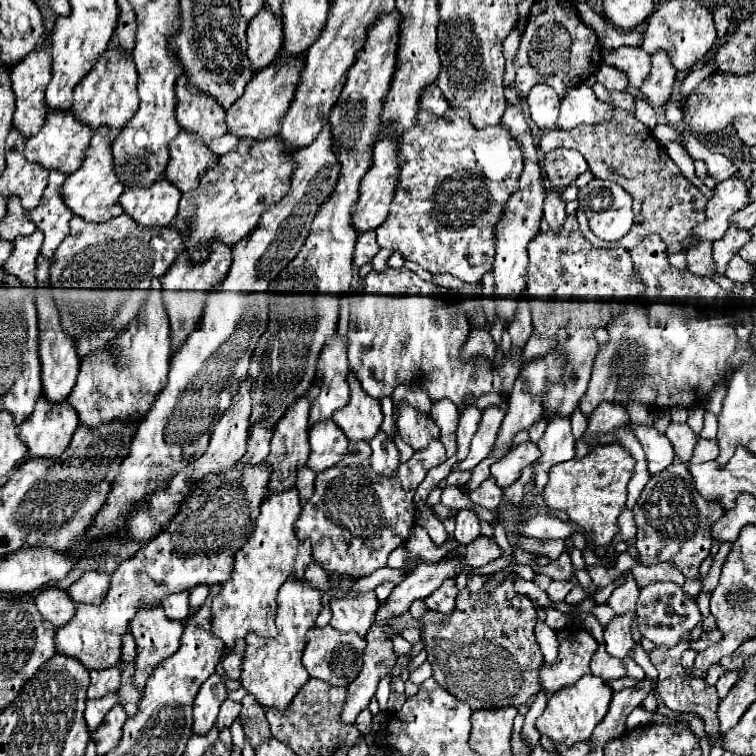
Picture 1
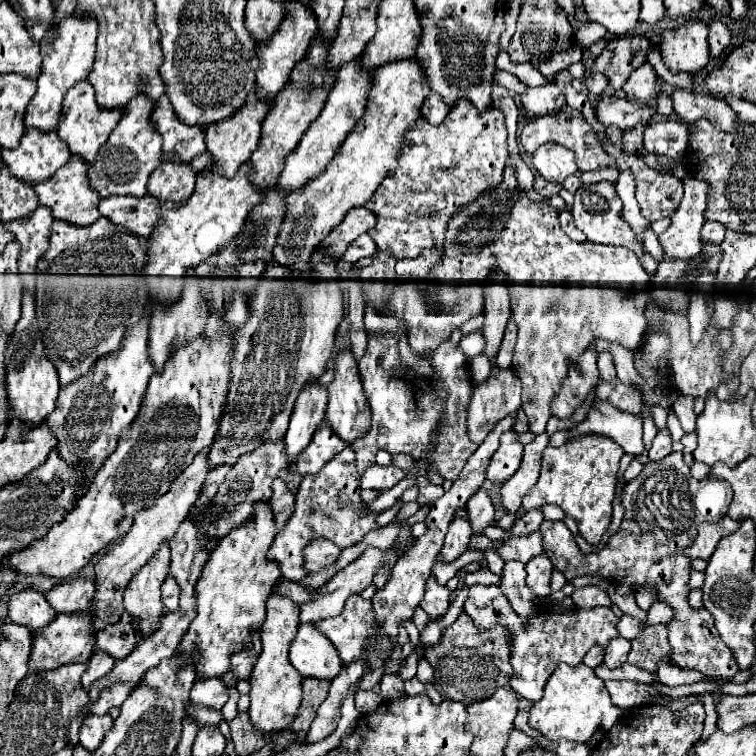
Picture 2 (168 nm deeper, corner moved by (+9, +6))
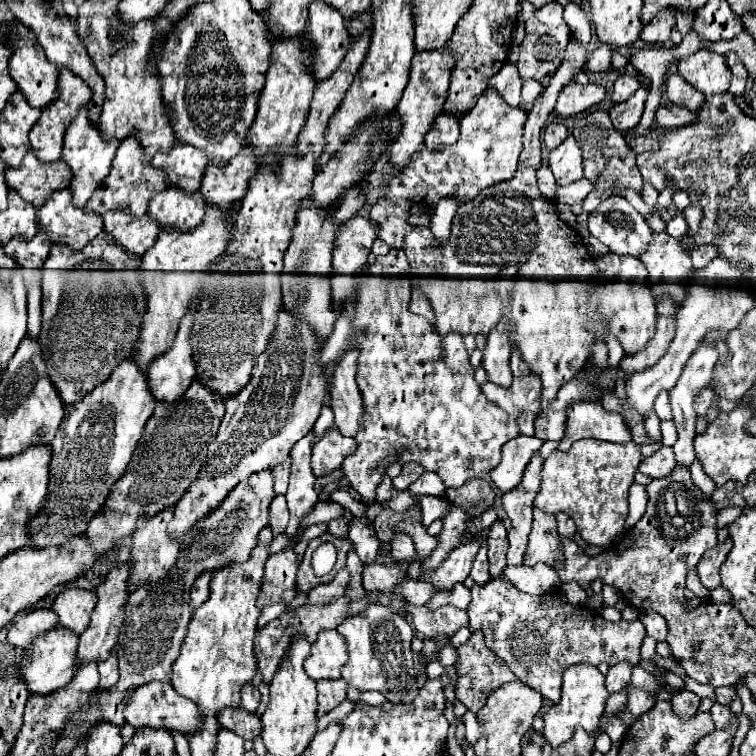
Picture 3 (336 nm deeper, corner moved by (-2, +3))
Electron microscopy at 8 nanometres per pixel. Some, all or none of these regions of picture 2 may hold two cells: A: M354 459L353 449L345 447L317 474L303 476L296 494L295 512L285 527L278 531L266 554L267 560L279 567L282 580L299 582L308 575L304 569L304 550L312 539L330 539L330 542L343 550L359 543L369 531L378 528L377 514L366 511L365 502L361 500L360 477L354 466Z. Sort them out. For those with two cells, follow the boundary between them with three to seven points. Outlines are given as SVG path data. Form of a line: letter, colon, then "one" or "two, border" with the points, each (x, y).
A: one

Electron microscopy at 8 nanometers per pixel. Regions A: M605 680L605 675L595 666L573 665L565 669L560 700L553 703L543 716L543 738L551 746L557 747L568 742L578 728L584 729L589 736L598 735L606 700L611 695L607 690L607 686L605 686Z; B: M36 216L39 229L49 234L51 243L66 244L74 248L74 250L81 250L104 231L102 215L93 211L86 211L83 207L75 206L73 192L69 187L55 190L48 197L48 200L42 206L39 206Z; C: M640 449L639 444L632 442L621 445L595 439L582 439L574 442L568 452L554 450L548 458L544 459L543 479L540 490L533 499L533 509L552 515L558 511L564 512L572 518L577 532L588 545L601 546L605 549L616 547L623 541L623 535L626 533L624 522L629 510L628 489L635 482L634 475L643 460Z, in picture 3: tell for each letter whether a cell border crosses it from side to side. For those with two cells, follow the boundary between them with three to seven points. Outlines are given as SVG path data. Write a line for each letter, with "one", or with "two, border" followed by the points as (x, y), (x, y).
A: one
B: one
C: one

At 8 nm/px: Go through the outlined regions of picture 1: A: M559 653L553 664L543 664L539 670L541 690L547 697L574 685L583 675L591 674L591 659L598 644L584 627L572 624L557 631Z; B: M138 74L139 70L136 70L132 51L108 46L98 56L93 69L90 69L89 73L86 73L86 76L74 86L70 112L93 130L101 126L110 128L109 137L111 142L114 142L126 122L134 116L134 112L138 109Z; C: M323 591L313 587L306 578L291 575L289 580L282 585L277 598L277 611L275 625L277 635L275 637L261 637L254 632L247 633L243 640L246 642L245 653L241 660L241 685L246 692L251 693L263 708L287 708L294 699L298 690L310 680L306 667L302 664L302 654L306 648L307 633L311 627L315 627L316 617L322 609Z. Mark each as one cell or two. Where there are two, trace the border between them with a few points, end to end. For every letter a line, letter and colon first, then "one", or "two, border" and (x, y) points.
A: one
B: one
C: one

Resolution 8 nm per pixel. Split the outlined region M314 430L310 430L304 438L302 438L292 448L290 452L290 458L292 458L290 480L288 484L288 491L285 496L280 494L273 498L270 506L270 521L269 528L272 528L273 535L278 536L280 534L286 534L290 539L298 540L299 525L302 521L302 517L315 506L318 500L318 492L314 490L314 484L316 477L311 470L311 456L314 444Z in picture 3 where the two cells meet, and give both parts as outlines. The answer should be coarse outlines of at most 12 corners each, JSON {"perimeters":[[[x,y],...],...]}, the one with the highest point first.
{"perimeters":[[[314,430],[290,452],[285,534],[298,540],[302,517],[315,506],[311,470]],[[285,496],[273,498],[269,528],[273,535],[285,534],[289,510]]]}

